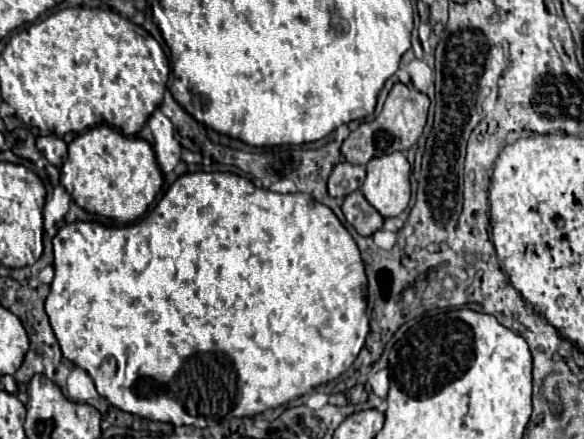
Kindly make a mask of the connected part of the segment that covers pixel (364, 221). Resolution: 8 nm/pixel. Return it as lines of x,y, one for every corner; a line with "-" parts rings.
359,189
345,197
341,209
347,223
351,223
359,235
373,235
377,229
383,227
383,217
379,215
379,211
375,211
375,207
369,205

